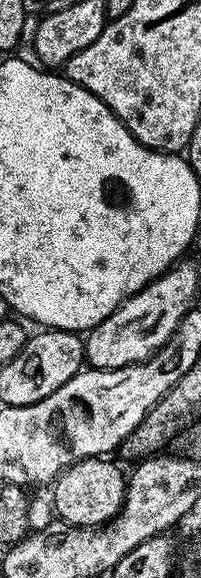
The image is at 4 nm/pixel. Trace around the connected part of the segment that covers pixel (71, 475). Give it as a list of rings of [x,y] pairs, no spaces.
[[[107,457],[83,458],[56,477],[52,490],[55,517],[72,526],[103,526],[112,521],[124,503],[125,471],[120,471]]]

